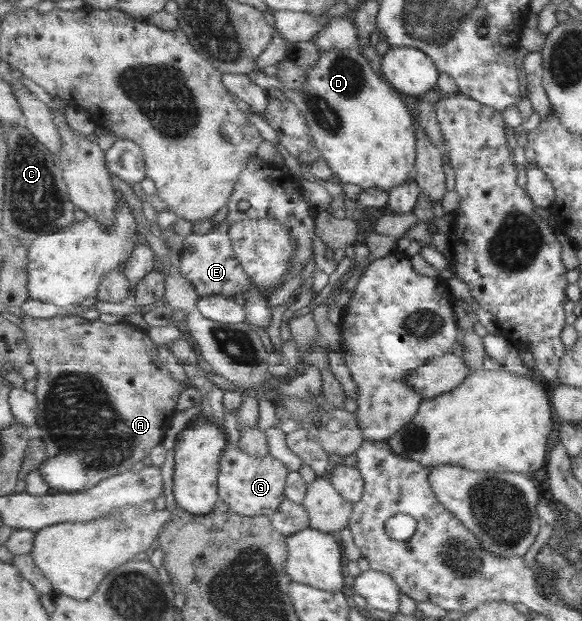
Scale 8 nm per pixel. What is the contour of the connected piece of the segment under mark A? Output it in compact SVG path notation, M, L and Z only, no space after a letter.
M80 314L76 315L59 315L53 318L35 318L25 315L21 319L21 328L25 331L28 340L31 364L37 370L36 396L38 399L37 408L37 432L41 439L47 445L48 460L39 468L45 482L49 483L49 493L71 493L75 491L87 491L91 487L95 487L102 480L111 478L117 473L121 474L133 466L135 462L143 460L145 456L149 456L150 452L163 443L166 429L169 429L169 422L174 415L177 400L181 396L181 392L188 385L179 385L159 358L158 344L153 342L152 337L148 335L145 329L134 328L131 325L123 325L120 323L106 324L99 319L87 320Z

